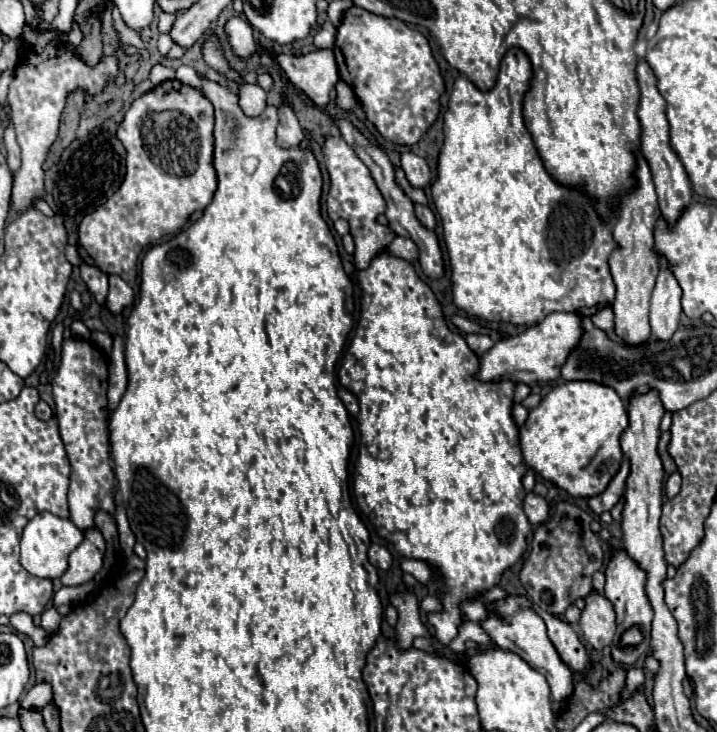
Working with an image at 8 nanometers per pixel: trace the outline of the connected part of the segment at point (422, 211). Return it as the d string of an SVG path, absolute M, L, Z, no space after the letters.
M416 204L416 216L418 216L420 224L422 224L422 226L426 226L428 230L434 230L434 228L436 228L436 218L434 218L434 214L432 214L432 210L430 210L430 208Z

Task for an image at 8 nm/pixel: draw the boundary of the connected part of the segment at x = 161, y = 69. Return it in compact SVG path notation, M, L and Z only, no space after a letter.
M156 64L156 66L152 66L148 78L150 78L150 82L152 82L154 86L158 86L158 84L162 84L164 80L172 80L172 78L174 78L174 70L168 68L168 66L164 66L164 64Z

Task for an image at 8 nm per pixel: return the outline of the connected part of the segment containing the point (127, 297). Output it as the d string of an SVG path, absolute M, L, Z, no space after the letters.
M110 276L110 292L106 298L108 310L112 314L120 314L126 306L132 306L132 302L134 302L132 288L120 276Z

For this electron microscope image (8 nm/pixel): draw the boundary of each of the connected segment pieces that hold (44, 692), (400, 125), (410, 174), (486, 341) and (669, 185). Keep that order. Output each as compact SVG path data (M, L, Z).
M38 682L34 684L26 696L20 700L20 706L46 706L52 700L52 688L50 682Z
M352 6L344 12L336 30L334 54L340 78L354 90L362 112L374 124L380 136L400 146L418 144L428 128L436 122L440 114L440 96L444 94L444 80L440 76L440 68L432 56L426 36L422 36L418 30L408 28L402 20L376 16L372 12L366 12L364 8Z
M406 152L402 154L402 170L406 174L406 180L410 182L412 188L426 188L432 180L432 174L430 174L430 168L426 164L424 158L412 154L412 152Z
M468 334L466 342L478 356L482 356L482 352L488 352L494 346L494 340L490 336L484 336L484 334Z
M644 58L636 66L636 80L638 80L640 92L642 92L640 106L638 106L638 118L640 118L640 126L642 126L640 150L642 150L644 158L648 160L648 166L652 170L662 216L670 224L674 224L676 218L682 214L682 210L692 202L690 182L688 182L688 176L686 176L686 172L682 168L682 162L678 160L676 152L670 146L670 126L668 126L668 120L666 120L666 100L658 92L658 78L654 76L652 68L646 64Z

